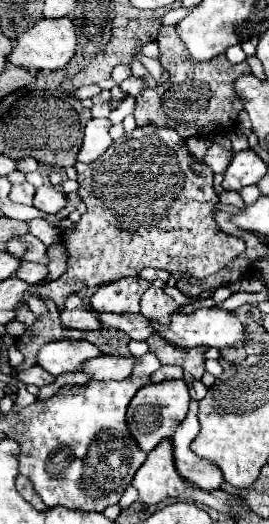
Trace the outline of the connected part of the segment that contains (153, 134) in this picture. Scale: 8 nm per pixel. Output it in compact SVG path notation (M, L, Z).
M161 125L137 127L135 131L131 131L131 133L123 135L121 139L113 141L111 147L109 147L97 161L93 161L93 163L89 163L89 165L77 163L75 169L79 171L77 181L79 181L79 185L81 185L77 193L79 193L79 197L85 201L87 211L81 215L81 219L79 219L79 223L77 223L77 229L73 229L71 233L63 233L63 243L65 243L67 249L69 249L69 267L67 267L67 271L65 271L59 279L53 279L53 281L49 281L49 283L45 283L45 285L31 287L31 295L37 295L39 299L51 299L51 301L57 305L59 311L65 309L65 299L67 299L69 295L79 293L81 289L95 287L95 285L119 281L121 277L133 277L133 275L137 275L137 273L139 273L141 269L145 269L145 267L163 269L163 271L167 271L167 273L191 273L193 277L203 279L203 277L209 277L209 275L217 273L217 271L223 269L231 259L239 257L239 255L245 251L245 241L243 241L243 239L237 239L237 237L233 237L233 235L223 233L223 231L219 229L219 225L215 223L215 213L217 213L215 205L217 205L217 201L219 201L219 195L217 195L215 189L213 189L213 175L215 175L215 173L213 173L211 169L207 169L205 161L197 161L197 159L189 153L185 139L183 139L175 129L171 129L171 127L161 127Z

